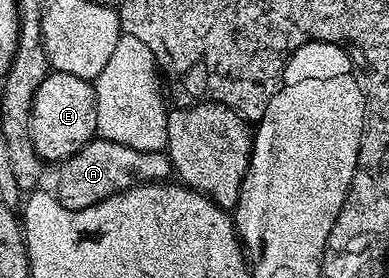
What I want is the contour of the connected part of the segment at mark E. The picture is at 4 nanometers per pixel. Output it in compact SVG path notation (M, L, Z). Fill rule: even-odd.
M51 70L44 77L40 89L36 89L30 110L30 136L39 157L47 164L61 164L63 159L75 155L97 135L94 83L88 79L72 77L72 73Z

